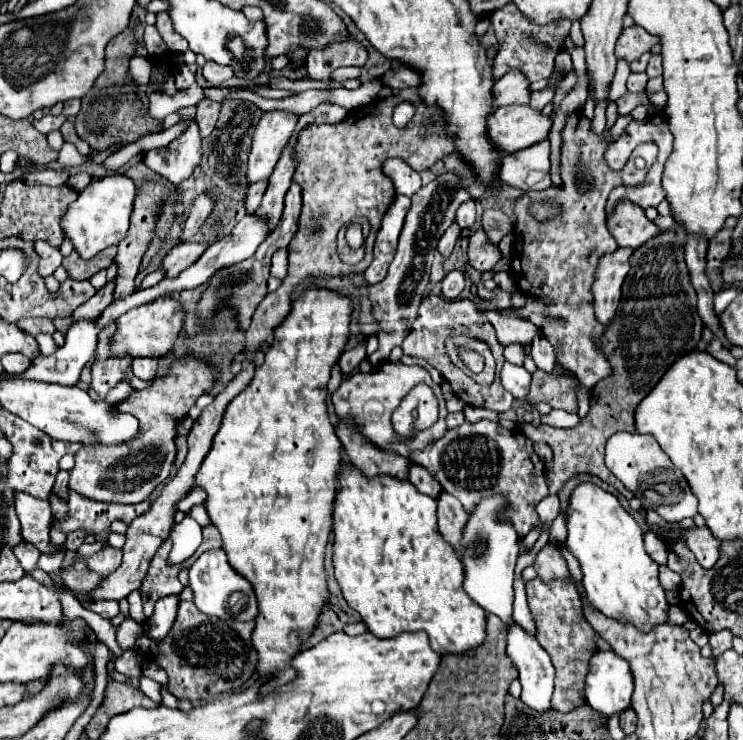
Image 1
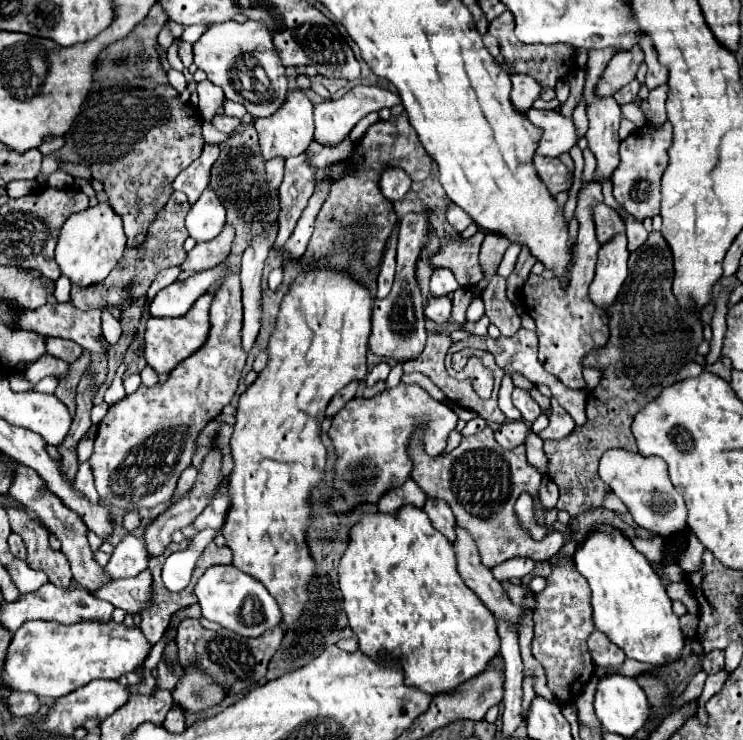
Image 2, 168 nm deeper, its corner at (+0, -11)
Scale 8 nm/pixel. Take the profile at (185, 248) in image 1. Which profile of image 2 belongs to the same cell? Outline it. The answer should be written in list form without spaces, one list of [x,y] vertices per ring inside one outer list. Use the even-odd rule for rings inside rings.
[[[227,224],[217,238],[197,244],[179,268],[185,272],[201,272],[201,270],[209,270],[209,268],[217,266],[219,262],[223,262],[229,256],[233,234],[235,234],[233,228]]]

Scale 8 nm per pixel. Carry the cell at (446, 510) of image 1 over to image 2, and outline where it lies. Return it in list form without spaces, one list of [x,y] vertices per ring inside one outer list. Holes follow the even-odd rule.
[[[455,526],[457,538],[453,540],[453,550],[457,554],[457,572],[463,582],[483,600],[483,604],[497,616],[507,618],[515,626],[519,626],[519,616],[523,612],[521,606],[511,604],[509,596],[501,588],[501,584],[493,578],[491,570],[481,564],[479,552],[475,548],[475,540],[465,528]]]

